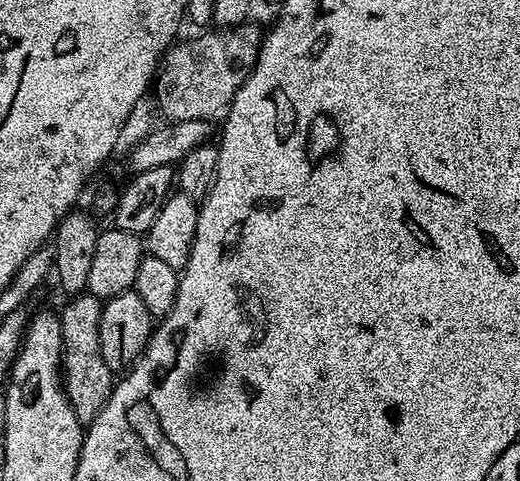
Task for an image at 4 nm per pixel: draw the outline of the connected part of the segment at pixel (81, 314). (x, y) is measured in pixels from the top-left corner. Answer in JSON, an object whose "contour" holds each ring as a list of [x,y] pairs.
{"contour":[[[89,293],[73,296],[60,311],[62,321],[62,385],[78,418],[89,421],[98,416],[114,390],[115,376],[100,353],[100,313],[103,300]]]}

